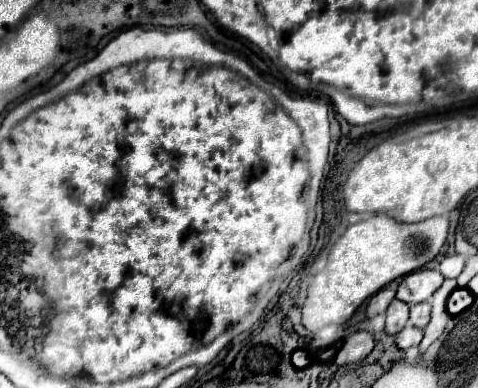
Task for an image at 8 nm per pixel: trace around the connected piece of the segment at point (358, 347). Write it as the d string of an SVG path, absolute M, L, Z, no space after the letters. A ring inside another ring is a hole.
M367 331L351 333L337 353L337 365L351 365L363 361L373 351L373 335Z

